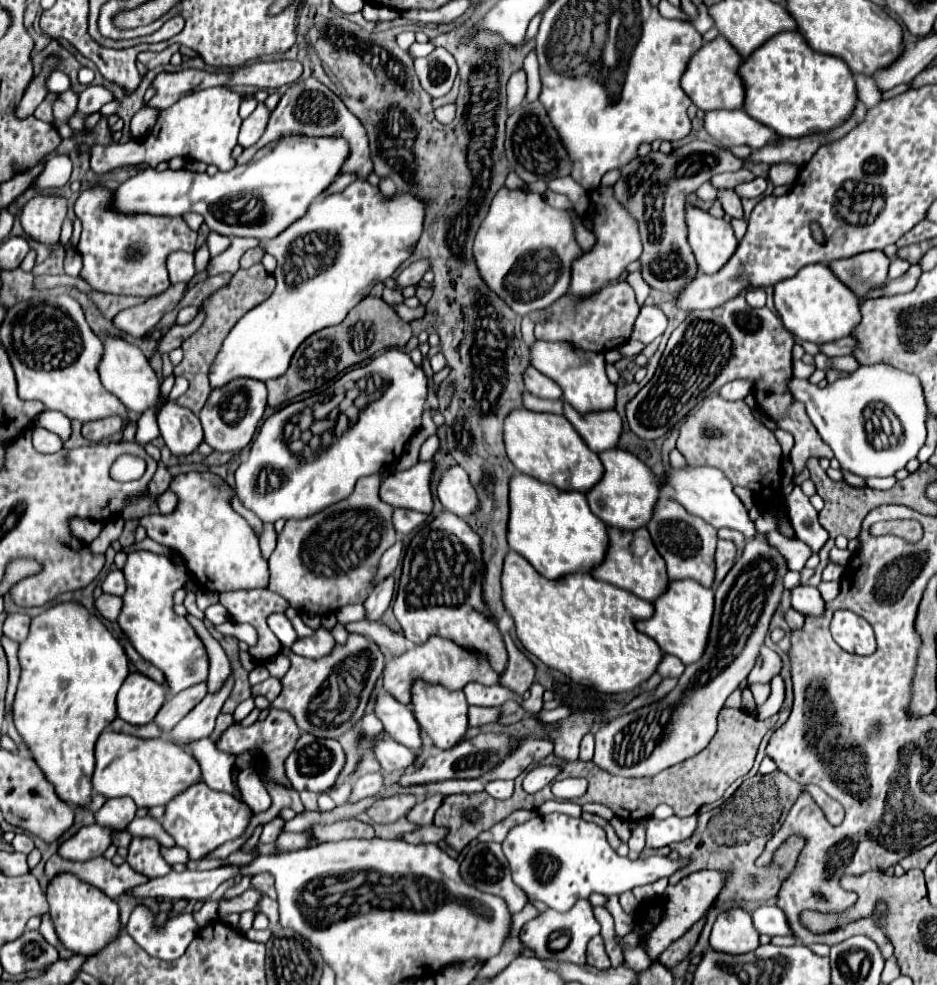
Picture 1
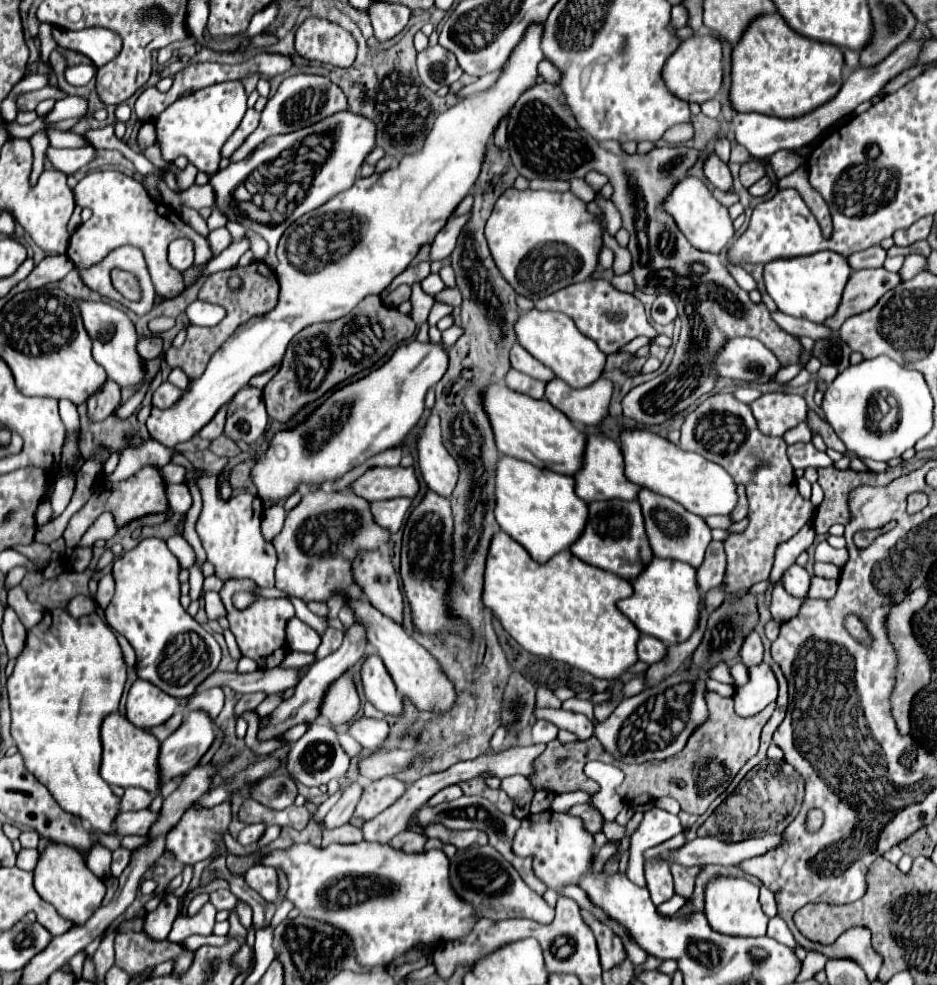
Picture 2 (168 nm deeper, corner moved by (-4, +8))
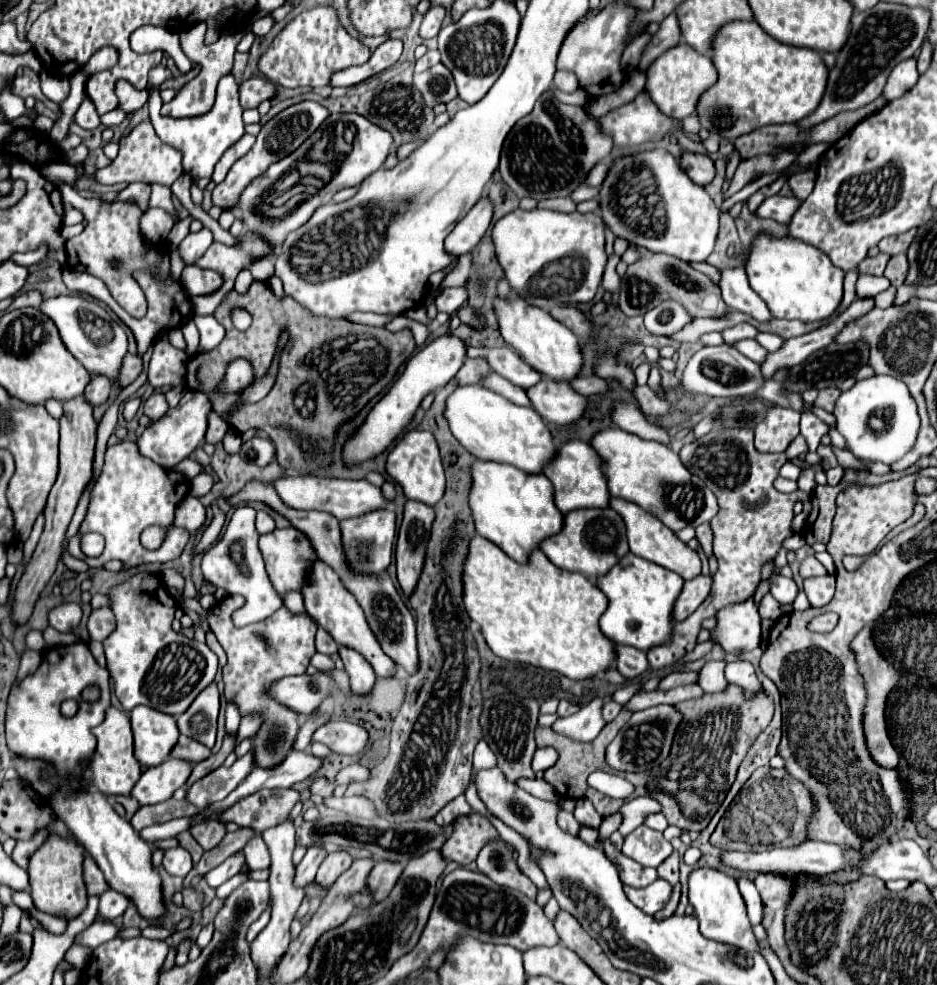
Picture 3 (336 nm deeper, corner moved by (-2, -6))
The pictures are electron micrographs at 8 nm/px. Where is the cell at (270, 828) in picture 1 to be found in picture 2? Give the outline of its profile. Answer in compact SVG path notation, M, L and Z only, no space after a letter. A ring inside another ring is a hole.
M249 824L249 826L245 826L245 828L239 832L237 842L239 842L241 846L253 844L253 842L257 842L257 840L261 838L263 830L265 830L265 824Z

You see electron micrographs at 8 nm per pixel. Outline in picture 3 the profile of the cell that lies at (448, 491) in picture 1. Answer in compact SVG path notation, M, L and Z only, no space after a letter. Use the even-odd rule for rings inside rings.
M423 430L407 432L399 444L391 450L387 458L387 472L389 476L403 486L403 492L409 500L417 500L429 506L435 506L445 492L445 472L439 456L439 448L435 444L435 436Z

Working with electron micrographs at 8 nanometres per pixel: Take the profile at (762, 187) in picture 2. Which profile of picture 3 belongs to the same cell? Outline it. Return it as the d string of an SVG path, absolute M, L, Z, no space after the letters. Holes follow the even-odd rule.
M775 194L775 196L771 196L771 198L767 198L759 208L757 208L757 216L759 218L773 218L773 220L777 220L777 222L781 222L781 224L787 224L789 220L791 220L791 216L795 214L795 210L799 208L799 200L797 198L785 198L785 196L779 196L779 194Z

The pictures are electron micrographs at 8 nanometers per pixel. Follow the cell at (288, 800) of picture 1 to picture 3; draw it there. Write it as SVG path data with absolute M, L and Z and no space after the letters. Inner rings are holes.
M343 850L331 852L331 854L323 860L323 864L319 866L315 880L317 880L319 884L323 884L323 886L331 886L331 884L351 866L351 862L353 862L353 858L349 856L349 852L343 852Z

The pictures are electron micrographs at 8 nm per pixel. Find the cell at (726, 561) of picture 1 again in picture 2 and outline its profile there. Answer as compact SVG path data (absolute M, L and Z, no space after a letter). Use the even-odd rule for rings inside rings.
M711 542L705 552L705 562L697 568L697 586L701 594L719 586L725 576L725 552L723 542Z

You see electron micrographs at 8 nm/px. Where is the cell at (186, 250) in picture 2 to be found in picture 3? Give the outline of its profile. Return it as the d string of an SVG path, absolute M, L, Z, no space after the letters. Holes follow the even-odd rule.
M203 228L195 234L189 234L177 246L177 252L179 252L181 260L185 262L185 266L191 266L191 264L195 264L195 260L199 260L199 256L203 256L203 252L209 248L209 244L213 244L213 234L209 228Z

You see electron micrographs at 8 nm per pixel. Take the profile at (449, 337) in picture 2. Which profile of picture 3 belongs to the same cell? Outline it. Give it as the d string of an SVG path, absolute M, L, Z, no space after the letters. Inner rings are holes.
M467 347L466 356L469 358L485 358L493 372L497 372L499 376L507 378L511 384L519 386L519 388L531 388L535 386L539 380L541 380L541 374L535 372L531 366L527 366L513 350L509 348L483 348L479 347Z

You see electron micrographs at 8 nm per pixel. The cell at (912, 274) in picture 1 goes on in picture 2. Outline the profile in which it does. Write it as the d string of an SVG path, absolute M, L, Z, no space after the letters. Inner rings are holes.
M885 268L851 272L837 312L831 318L827 318L823 326L827 326L833 332L839 332L841 322L845 322L849 316L855 316L873 308L879 302L879 298L891 288L895 288L899 282L901 280L897 280L897 274L887 272Z

